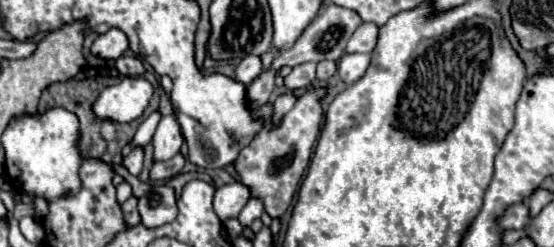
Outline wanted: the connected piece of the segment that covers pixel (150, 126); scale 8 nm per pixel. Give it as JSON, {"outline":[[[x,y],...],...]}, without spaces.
{"outline":[[[156,110],[138,127],[132,141],[122,149],[122,155],[127,156],[136,146],[145,147],[154,135],[161,119],[161,113]]]}

